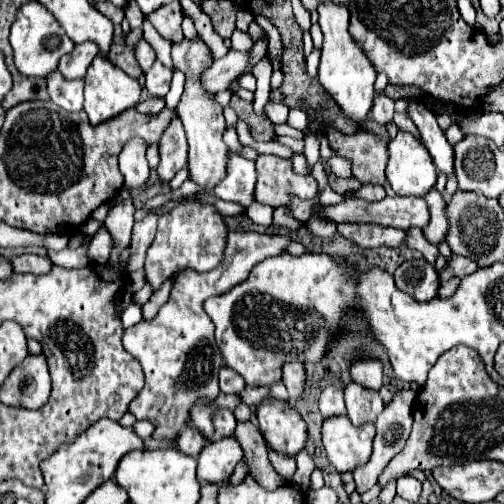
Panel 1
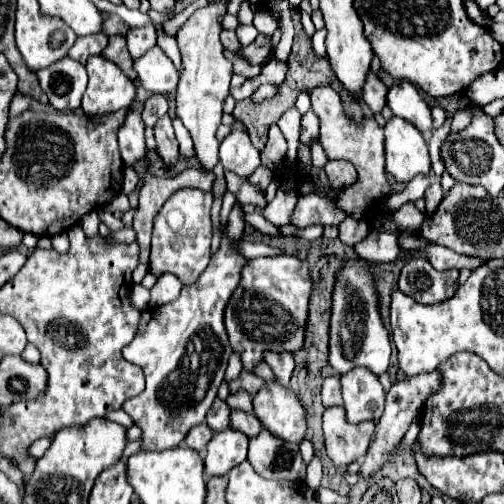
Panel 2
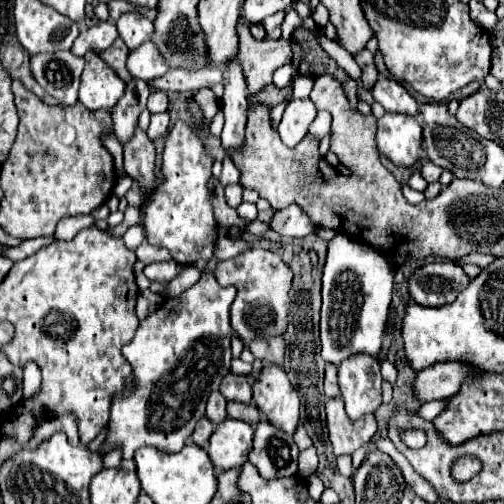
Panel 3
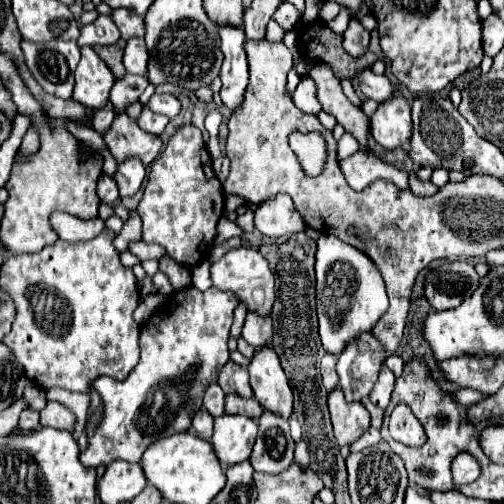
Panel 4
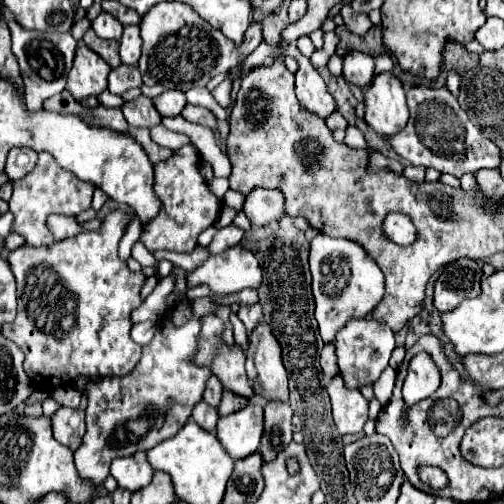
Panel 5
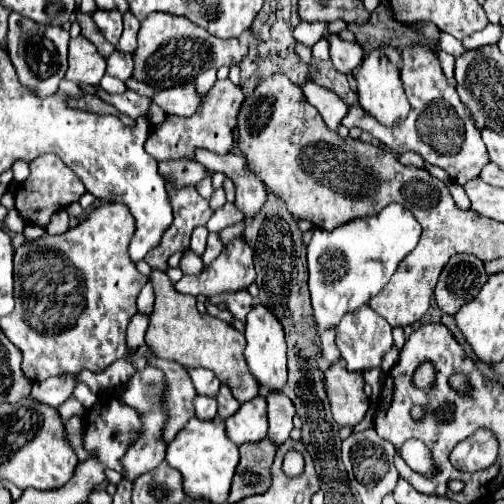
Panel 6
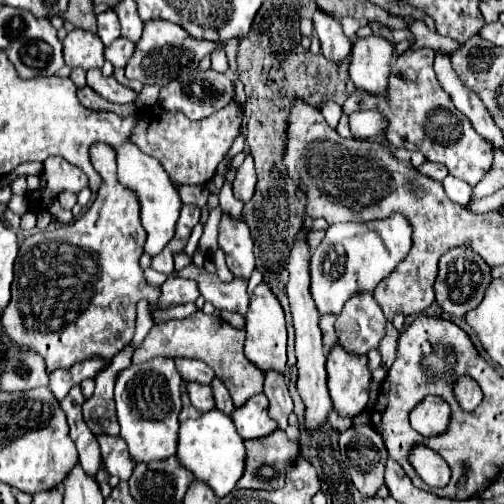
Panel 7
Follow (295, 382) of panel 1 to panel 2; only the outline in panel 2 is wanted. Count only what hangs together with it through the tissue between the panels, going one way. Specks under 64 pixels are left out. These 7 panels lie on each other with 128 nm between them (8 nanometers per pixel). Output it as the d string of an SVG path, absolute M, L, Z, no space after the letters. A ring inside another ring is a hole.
M264 352L264 362L274 370L276 374L276 380L282 384L282 386L288 386L288 380L292 376L292 370L294 370L294 358L292 354L288 352Z

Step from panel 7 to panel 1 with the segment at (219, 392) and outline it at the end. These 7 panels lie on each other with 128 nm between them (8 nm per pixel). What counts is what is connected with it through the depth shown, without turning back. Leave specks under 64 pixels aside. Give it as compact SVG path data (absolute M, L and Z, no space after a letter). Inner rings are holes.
M252 420L250 422L238 422L238 426L234 430L234 438L244 448L244 458L248 460L250 474L256 476L256 480L264 488L274 490L280 484L284 484L284 480L274 472L272 464L268 462L266 442L264 442L264 436L258 430L258 424L256 422L252 422Z

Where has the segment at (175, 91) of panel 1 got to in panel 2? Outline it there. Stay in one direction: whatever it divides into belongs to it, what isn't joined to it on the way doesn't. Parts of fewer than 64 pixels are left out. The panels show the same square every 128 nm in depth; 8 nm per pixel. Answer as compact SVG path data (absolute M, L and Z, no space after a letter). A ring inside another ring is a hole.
M178 117L173 119L173 128L176 138L178 138L180 152L182 152L186 158L190 158L190 156L194 154L193 140Z

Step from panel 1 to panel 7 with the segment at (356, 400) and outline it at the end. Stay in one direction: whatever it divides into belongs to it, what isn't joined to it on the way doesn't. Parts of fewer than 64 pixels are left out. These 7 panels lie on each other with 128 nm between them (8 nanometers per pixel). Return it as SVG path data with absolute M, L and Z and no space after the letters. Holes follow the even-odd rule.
M360 292L344 304L336 316L336 334L350 354L366 354L380 344L386 334L386 316L372 292Z

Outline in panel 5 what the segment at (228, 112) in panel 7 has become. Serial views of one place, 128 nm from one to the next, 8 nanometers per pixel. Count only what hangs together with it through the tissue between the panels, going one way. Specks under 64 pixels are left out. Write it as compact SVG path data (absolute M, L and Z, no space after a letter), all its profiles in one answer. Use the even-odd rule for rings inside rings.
M224 78L224 80L212 90L214 100L216 100L224 110L230 110L230 106L232 106L230 92L232 92L232 80L230 80L230 78ZM188 104L188 106L186 106L186 110L182 112L182 118L184 118L184 120L188 120L188 122L194 122L194 124L208 126L210 130L216 130L216 116L214 116L214 112L212 112L212 110L208 110L208 108Z

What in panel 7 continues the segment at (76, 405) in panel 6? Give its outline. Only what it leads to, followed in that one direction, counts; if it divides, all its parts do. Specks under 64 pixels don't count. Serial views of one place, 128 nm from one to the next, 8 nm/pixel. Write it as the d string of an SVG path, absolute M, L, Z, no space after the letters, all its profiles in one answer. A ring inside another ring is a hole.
M126 346L122 352L118 352L112 358L112 364L96 376L96 390L90 400L84 404L84 420L92 426L92 434L108 434L118 436L120 426L116 420L116 404L114 404L114 380L116 374L124 368L128 368L134 348Z

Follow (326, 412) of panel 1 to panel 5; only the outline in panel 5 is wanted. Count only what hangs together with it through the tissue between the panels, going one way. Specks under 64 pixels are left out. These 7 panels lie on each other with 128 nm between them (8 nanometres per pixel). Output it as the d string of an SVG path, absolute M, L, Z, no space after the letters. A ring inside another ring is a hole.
M324 344L322 354L320 354L320 366L324 376L330 380L338 374L338 364L336 364L336 354L334 354L334 344Z

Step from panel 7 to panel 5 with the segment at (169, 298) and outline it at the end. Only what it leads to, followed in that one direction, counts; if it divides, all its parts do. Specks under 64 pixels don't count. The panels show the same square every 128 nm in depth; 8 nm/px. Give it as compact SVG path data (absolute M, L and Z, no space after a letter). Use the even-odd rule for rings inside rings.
M242 244L210 256L202 266L186 274L188 288L206 284L210 292L240 292L244 288L258 288L260 282L262 270L258 260Z

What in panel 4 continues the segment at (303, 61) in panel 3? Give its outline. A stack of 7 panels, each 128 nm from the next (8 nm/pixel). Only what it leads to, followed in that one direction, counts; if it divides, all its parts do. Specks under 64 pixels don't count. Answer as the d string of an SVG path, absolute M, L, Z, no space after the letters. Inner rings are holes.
M322 20L310 22L300 32L300 52L302 56L312 62L328 64L338 78L356 78L364 68L372 66L378 58L384 58L378 46L378 30L372 30L370 48L364 56L352 58L342 48L342 36L334 34Z

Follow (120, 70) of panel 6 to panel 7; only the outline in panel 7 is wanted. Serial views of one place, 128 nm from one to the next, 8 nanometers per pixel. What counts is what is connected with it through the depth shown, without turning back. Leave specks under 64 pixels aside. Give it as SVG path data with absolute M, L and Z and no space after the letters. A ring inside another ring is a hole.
M118 38L114 40L114 44L110 44L104 52L104 58L110 60L114 64L114 68L124 68L128 58L134 54L134 42L130 42L128 38Z

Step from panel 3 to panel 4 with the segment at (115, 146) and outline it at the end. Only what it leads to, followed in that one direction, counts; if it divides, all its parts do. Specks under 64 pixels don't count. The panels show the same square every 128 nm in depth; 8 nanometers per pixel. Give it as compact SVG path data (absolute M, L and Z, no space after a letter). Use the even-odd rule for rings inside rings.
M111 102L101 109L92 109L92 126L98 133L104 133L114 120L114 107Z

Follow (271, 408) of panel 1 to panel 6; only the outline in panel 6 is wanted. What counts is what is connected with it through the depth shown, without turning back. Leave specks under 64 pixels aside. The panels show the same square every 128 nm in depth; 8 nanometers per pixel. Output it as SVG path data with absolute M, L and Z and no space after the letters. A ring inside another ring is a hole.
M256 302L252 312L246 316L246 362L254 378L260 382L266 390L280 390L286 384L286 340L284 340L284 328L278 322L278 318L272 314L270 308L264 308L264 304Z

